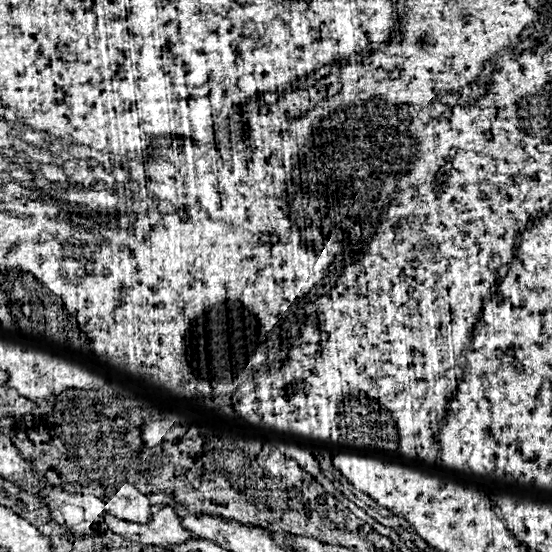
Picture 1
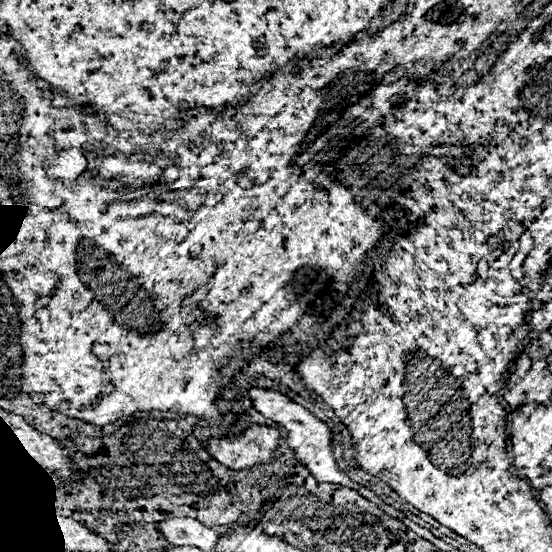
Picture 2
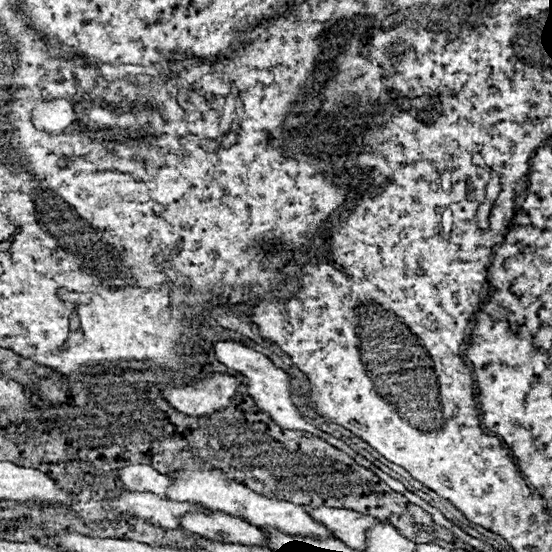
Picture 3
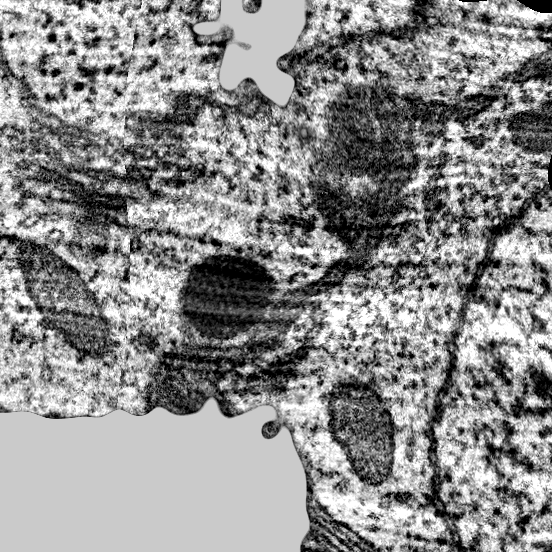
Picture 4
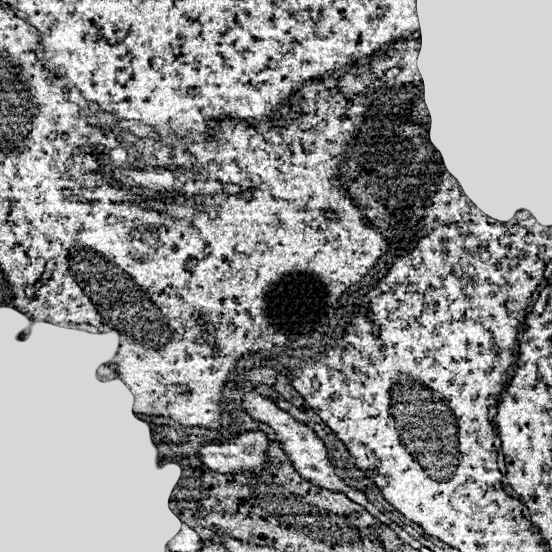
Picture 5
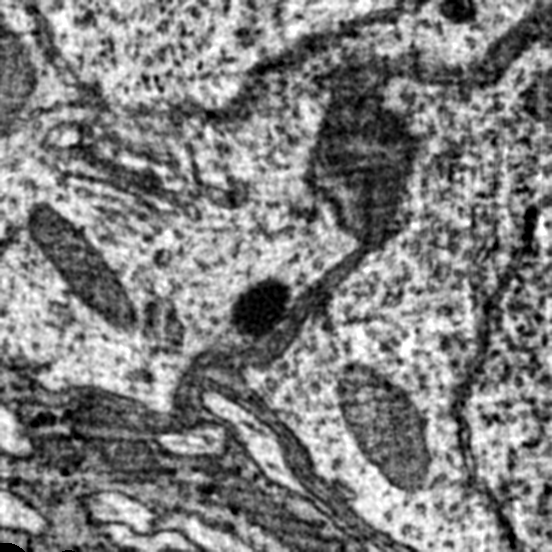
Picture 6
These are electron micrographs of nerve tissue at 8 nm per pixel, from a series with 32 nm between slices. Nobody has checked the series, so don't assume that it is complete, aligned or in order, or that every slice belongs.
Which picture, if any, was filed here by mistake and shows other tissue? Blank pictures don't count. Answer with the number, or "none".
none

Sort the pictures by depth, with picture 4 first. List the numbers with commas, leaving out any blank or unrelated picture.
4, 1, 5, 6, 2, 3

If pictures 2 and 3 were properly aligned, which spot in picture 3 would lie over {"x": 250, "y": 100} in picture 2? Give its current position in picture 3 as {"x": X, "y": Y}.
{"x": 244, "y": 51}

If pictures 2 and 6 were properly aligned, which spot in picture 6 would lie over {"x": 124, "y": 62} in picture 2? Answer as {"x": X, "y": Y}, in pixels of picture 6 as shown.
{"x": 129, "y": 48}

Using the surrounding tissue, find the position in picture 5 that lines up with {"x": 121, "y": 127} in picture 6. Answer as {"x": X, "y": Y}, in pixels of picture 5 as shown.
{"x": 146, "y": 142}

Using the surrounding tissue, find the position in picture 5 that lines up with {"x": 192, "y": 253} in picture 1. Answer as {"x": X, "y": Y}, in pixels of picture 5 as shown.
{"x": 260, "y": 227}

